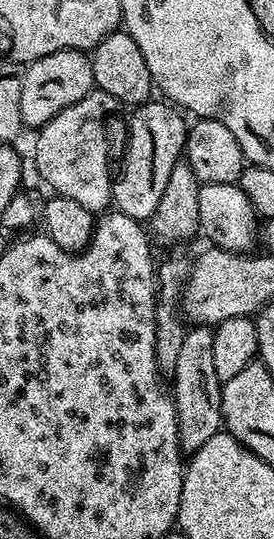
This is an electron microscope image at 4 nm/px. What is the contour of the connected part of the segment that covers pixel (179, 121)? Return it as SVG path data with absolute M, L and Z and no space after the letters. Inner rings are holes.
M162 99L145 101L131 113L134 114L126 133L126 154L112 181L112 205L117 212L145 222L156 211L160 195L164 195L164 187L168 187L168 175L172 175L172 167L176 167L183 156L188 121L173 104Z

